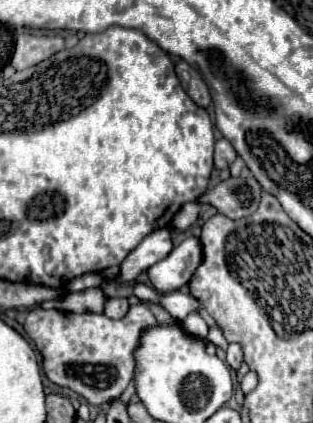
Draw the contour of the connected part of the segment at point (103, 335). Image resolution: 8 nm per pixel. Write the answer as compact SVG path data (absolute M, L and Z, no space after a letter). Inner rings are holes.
M146 304L130 306L130 312L122 320L112 320L104 314L72 314L64 310L34 308L28 312L24 330L42 354L42 366L58 386L66 386L88 404L108 404L126 390L136 372L136 350L140 348L140 334L146 328L156 326L158 320Z

